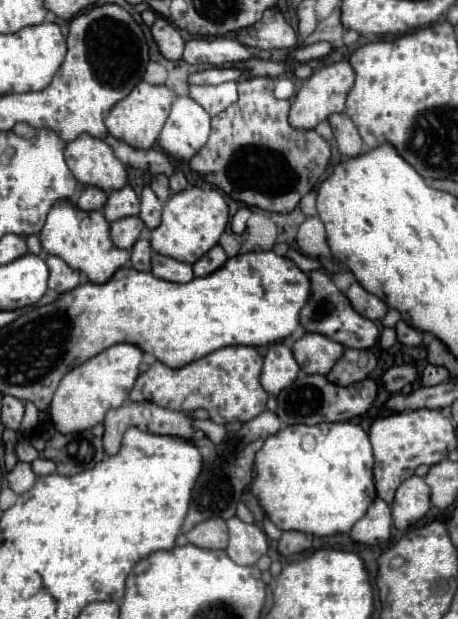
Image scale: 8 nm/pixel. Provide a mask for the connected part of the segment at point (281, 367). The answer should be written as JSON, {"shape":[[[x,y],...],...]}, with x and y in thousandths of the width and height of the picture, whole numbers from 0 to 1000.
{"shape":[[[618,554],[587,557],[579,574],[570,622],[587,638],[609,638],[622,625],[631,625],[653,606],[653,590],[640,577],[640,567]]]}

